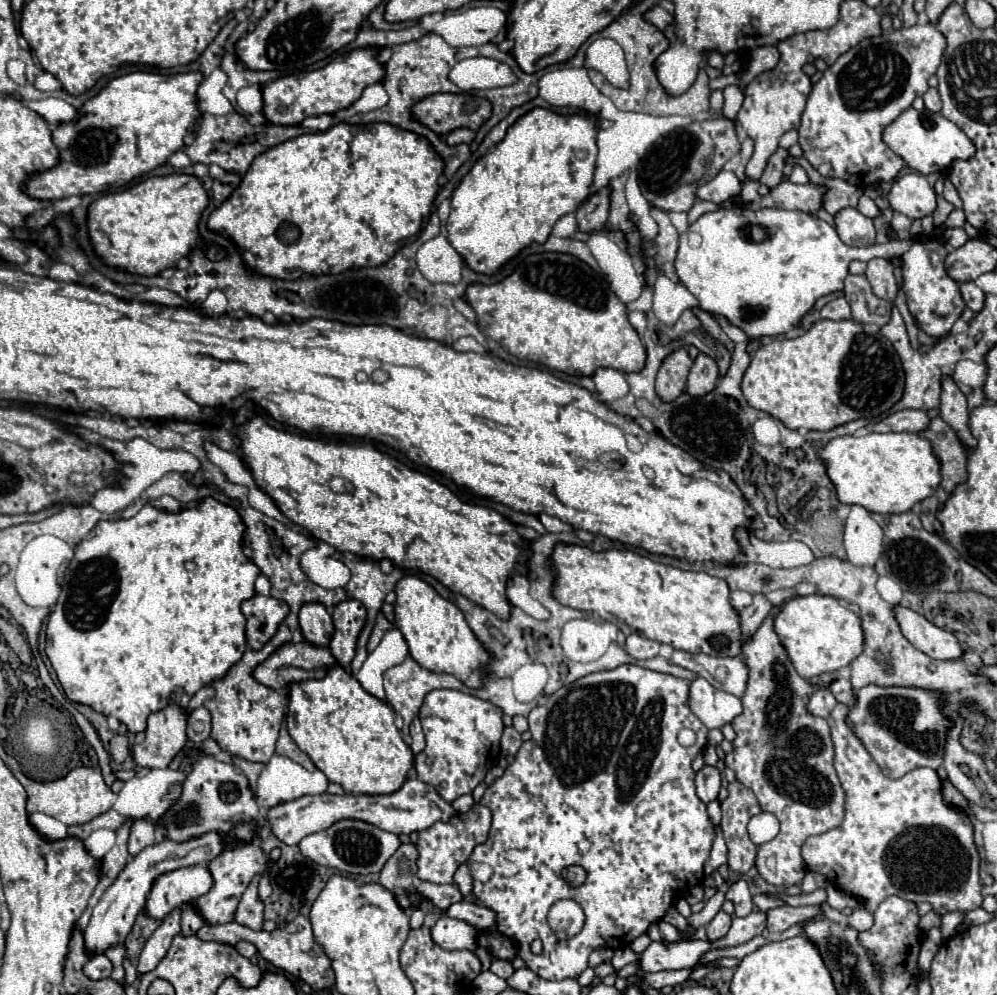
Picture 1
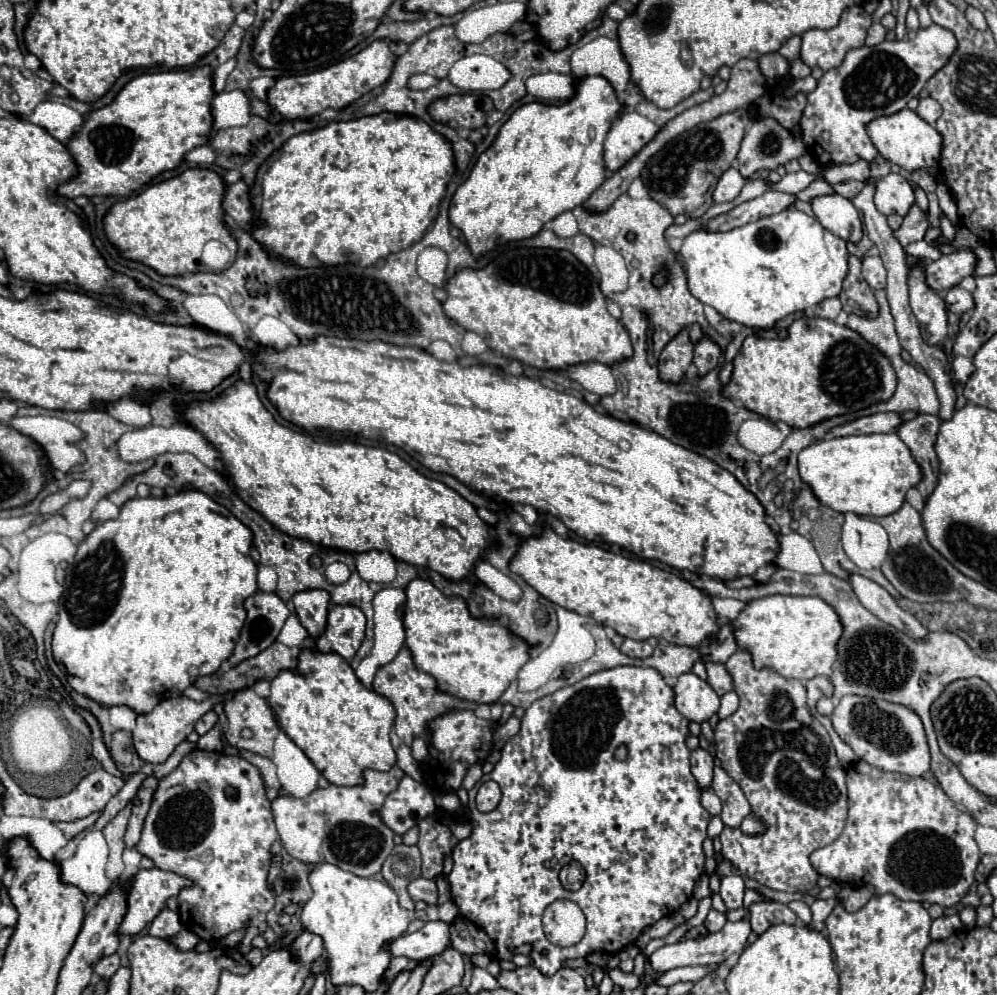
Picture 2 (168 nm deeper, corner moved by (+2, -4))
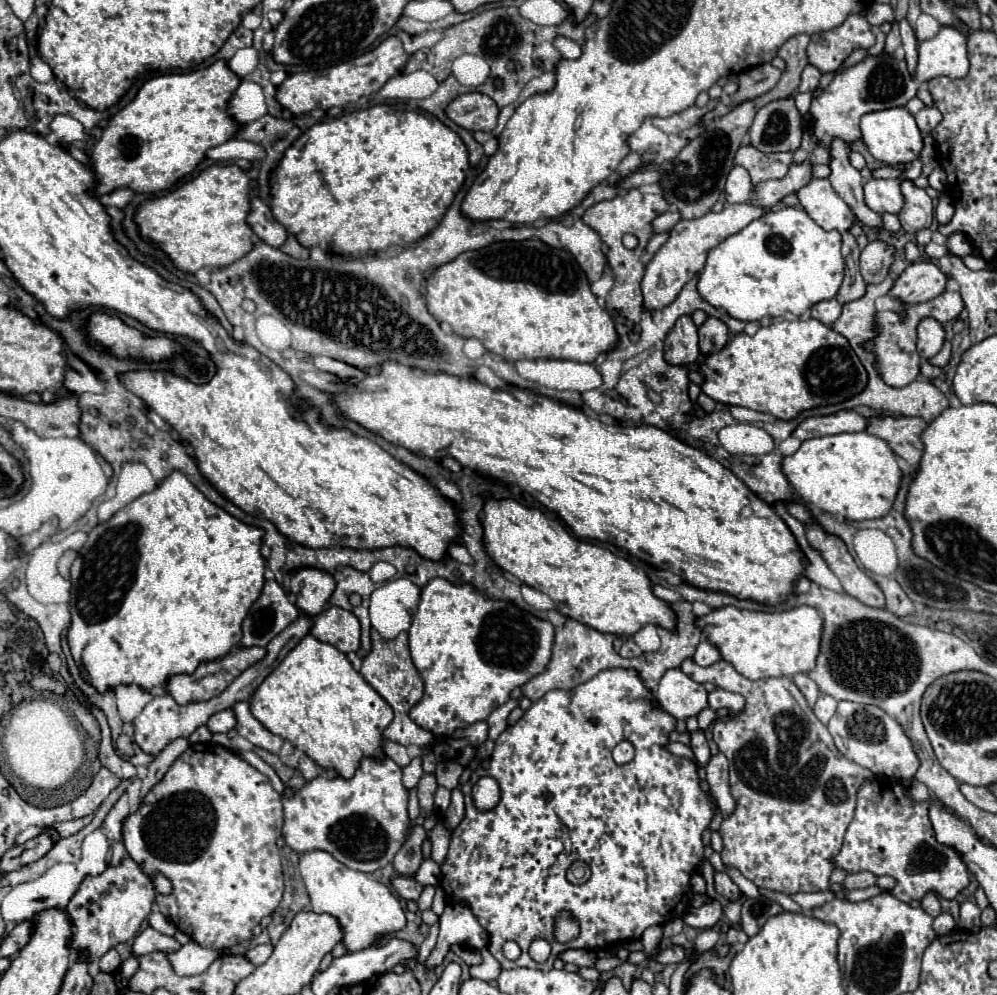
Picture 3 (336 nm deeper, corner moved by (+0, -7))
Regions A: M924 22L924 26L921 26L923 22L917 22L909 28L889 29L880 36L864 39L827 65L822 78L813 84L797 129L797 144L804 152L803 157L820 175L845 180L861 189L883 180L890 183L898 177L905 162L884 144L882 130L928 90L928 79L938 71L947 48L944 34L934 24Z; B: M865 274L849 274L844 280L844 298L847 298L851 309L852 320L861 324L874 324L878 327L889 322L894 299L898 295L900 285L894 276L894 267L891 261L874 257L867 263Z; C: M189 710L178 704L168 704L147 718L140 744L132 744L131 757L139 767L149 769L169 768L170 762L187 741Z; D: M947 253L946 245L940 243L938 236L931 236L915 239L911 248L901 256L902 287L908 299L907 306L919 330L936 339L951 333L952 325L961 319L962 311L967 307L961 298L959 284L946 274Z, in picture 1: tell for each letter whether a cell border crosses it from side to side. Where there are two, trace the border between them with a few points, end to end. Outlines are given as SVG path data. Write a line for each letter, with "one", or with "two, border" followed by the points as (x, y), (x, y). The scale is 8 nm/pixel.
A: one
B: two, border (865, 274), (871, 289), (878, 296), (892, 303)
C: one
D: one

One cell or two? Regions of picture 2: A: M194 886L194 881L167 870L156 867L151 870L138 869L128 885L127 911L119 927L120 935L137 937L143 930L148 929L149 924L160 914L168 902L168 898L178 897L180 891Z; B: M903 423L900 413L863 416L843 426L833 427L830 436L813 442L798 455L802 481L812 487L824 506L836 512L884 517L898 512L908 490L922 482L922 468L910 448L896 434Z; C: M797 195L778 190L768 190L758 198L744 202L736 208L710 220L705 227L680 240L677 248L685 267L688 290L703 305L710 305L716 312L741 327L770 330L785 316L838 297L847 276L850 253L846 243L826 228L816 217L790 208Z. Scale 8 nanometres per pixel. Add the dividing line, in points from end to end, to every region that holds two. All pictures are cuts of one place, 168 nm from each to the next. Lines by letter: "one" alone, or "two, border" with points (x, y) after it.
A: one
B: two, border (895, 433), (876, 432), (832, 437)
C: two, border (789, 207), (782, 209), (778, 213), (766, 215), (727, 230), (714, 231), (705, 227)

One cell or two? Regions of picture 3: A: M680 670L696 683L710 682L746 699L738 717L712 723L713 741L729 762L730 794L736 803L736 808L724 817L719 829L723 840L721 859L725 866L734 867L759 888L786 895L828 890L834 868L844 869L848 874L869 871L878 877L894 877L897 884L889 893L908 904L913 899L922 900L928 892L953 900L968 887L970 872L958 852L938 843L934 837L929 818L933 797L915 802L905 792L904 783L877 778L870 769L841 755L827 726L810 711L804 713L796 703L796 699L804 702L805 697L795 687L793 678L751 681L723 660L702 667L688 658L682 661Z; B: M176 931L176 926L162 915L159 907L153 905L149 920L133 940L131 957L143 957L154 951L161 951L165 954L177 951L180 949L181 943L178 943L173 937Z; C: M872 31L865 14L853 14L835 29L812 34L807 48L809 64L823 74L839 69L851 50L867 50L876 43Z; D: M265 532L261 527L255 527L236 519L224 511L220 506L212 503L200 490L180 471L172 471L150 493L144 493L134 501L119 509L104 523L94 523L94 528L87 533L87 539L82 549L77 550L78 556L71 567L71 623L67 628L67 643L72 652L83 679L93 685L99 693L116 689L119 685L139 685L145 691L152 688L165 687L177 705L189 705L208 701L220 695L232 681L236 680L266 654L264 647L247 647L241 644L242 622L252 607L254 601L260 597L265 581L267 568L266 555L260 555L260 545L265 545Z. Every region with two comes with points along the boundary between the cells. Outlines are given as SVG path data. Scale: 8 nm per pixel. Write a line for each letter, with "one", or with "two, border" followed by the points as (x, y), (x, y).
A: two, border (876, 778), (857, 790), (853, 816), (844, 833), (841, 849), (832, 860), (835, 867)
B: two, border (146, 925), (163, 934), (172, 936)
C: one
D: two, border (240, 644), (222, 656), (202, 661), (191, 673), (172, 675), (165, 682), (165, 686)

